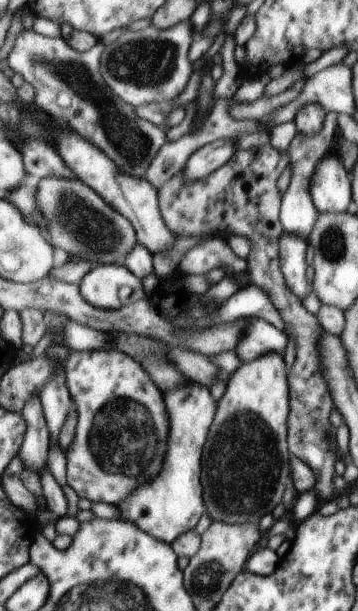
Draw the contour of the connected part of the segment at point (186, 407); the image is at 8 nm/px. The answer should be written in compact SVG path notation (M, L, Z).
M188 384L180 390L164 394L164 402L170 414L170 440L164 458L164 472L130 494L126 500L112 504L119 513L119 519L130 521L154 540L172 544L173 540L194 529L198 518L205 512L204 494L201 486L202 445L208 438L209 427L216 418L216 403L210 392L198 384Z

